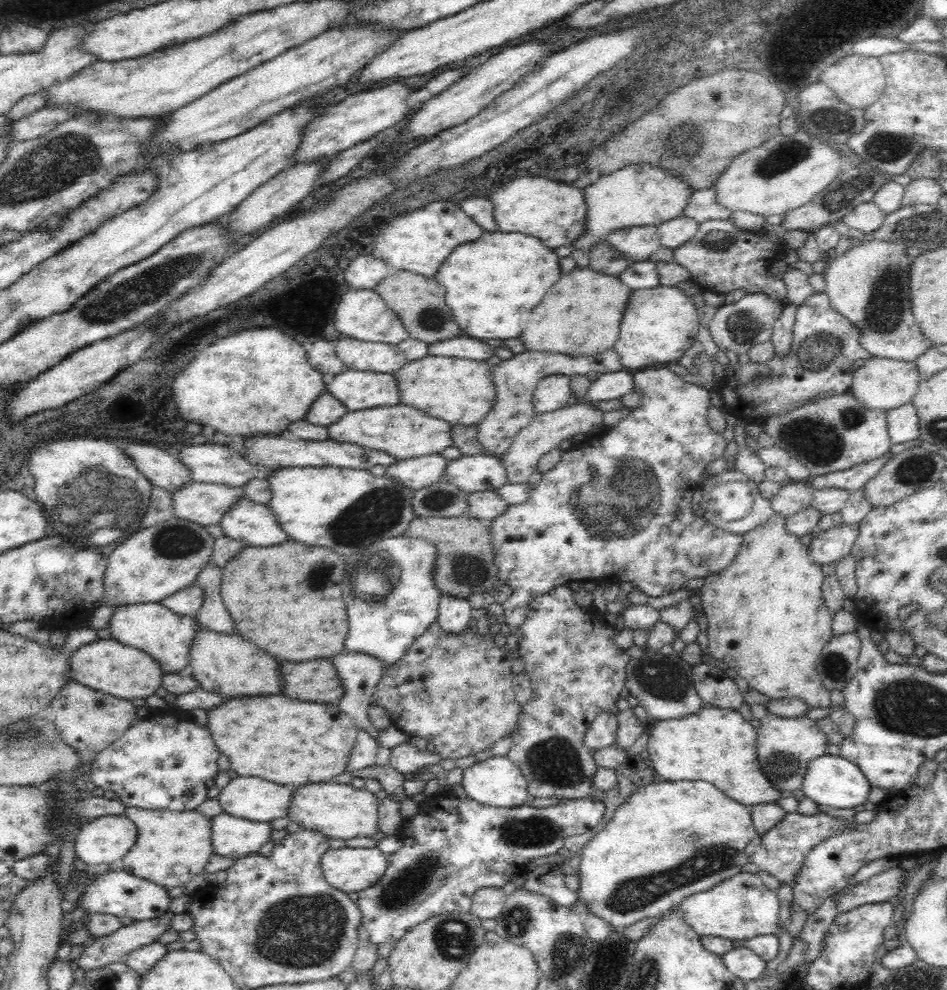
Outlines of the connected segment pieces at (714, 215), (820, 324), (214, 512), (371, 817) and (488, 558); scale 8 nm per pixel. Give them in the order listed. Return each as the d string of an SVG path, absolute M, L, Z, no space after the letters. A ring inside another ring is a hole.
M708 187L695 190L688 196L688 204L684 206L682 215L700 224L707 220L726 220L731 212L716 203L716 189Z
M825 293L811 295L804 303L797 306L792 340L790 340L790 348L786 354L778 356L774 350L772 357L765 362L758 363L749 359L746 363L738 360L735 364L724 365L726 375L721 383L715 386L722 400L720 409L730 421L740 419L761 424L765 419L790 413L793 408L817 403L818 400L823 399L821 395L829 397L848 392L853 382L854 362L860 358L869 359L871 357L868 351L860 347L859 336L860 331L856 330L848 319L832 310Z
M190 482L172 493L173 517L203 527L218 525L222 516L243 497L245 495L241 487Z
M329 780L293 786L285 815L300 828L322 833L329 838L350 840L356 836L372 836L376 832L378 803L374 793L364 787L356 788L352 784Z
M468 516L415 517L402 535L424 540L436 548L432 581L441 593L467 598L470 592L493 590L500 585L496 577L496 565L493 565L495 552L491 546L492 535L486 521Z

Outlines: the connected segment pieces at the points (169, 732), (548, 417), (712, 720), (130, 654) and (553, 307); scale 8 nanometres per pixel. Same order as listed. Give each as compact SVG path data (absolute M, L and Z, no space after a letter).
M151 716L136 721L114 743L96 755L89 776L98 788L111 790L128 807L148 810L194 810L207 799L206 792L218 776L220 751L208 727L175 716Z
M582 400L575 405L559 408L544 414L536 414L532 422L516 434L510 448L498 456L504 471L506 471L508 484L529 482L530 476L537 470L540 458L553 448L558 448L562 440L583 432L590 435L592 428L601 426L602 411L594 409Z
M703 705L698 712L648 723L646 750L659 780L705 780L745 805L776 803L785 796L768 782L757 762L756 731L737 710Z
M112 637L98 638L71 652L68 656L68 671L71 680L85 687L129 701L132 698L146 699L147 696L155 694L160 686L160 678L165 673L148 653L133 646L126 646Z
M576 266L570 272L561 273L544 300L532 310L532 318L522 334L518 334L518 339L526 351L558 353L570 357L592 356L612 349L618 340L620 320L630 290L617 276L604 275L589 266Z

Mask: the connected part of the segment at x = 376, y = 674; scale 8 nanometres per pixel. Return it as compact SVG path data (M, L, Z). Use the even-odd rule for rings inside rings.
M344 652L340 654L334 654L329 658L336 669L336 675L340 677L340 686L342 687L342 695L338 700L339 709L351 716L359 728L367 731L372 738L378 741L378 748L376 748L376 765L384 766L388 765L390 761L390 748L386 748L379 740L379 730L372 725L370 721L369 708L371 707L371 699L376 684L380 681L382 676L382 666L384 666L383 660L378 660L374 656L364 654L362 652Z

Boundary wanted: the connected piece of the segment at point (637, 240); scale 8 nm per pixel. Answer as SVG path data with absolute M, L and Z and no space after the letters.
M657 226L616 229L605 236L605 242L632 262L648 260L661 246Z

